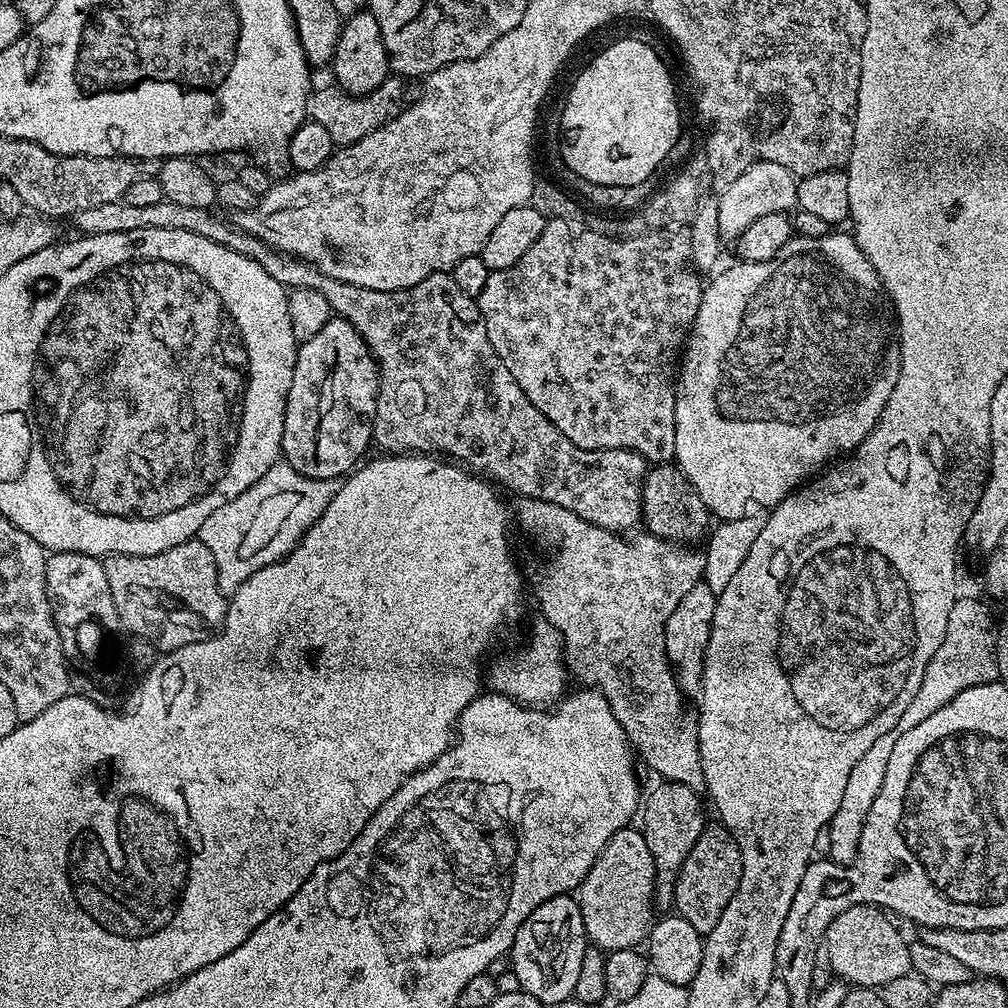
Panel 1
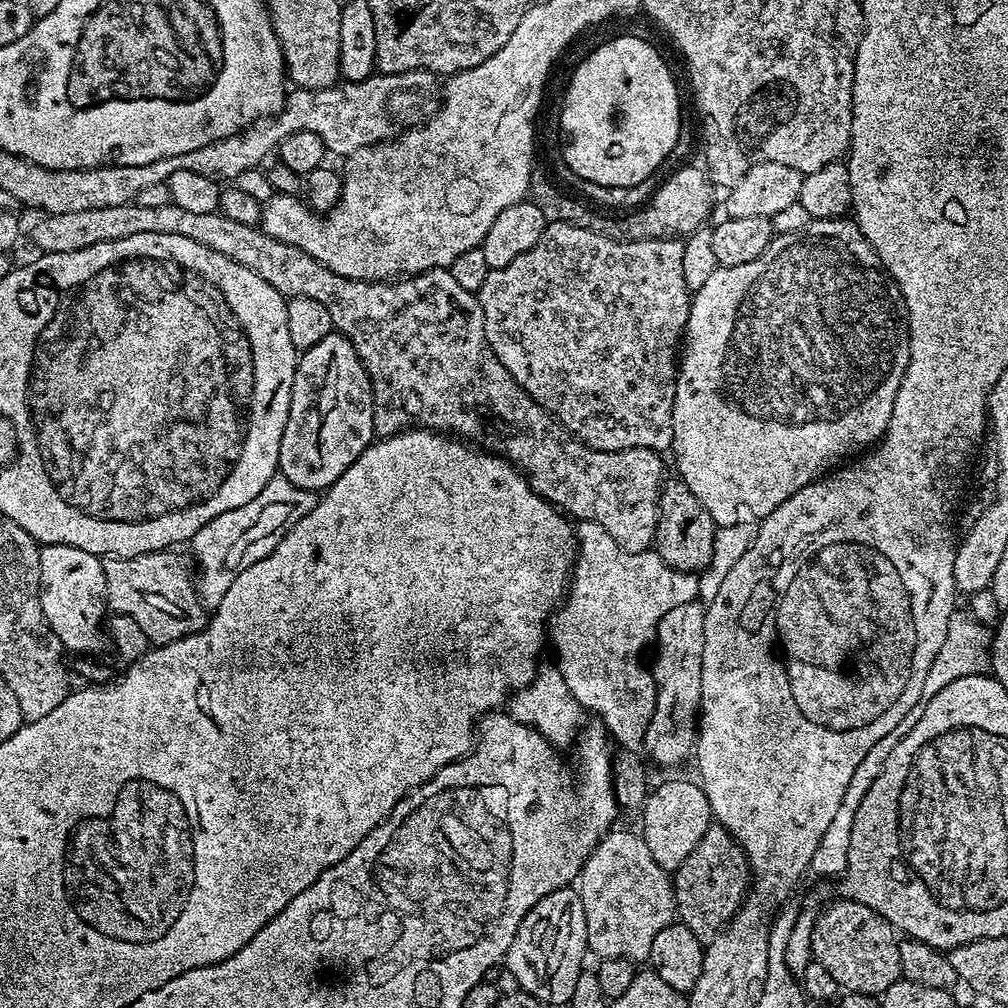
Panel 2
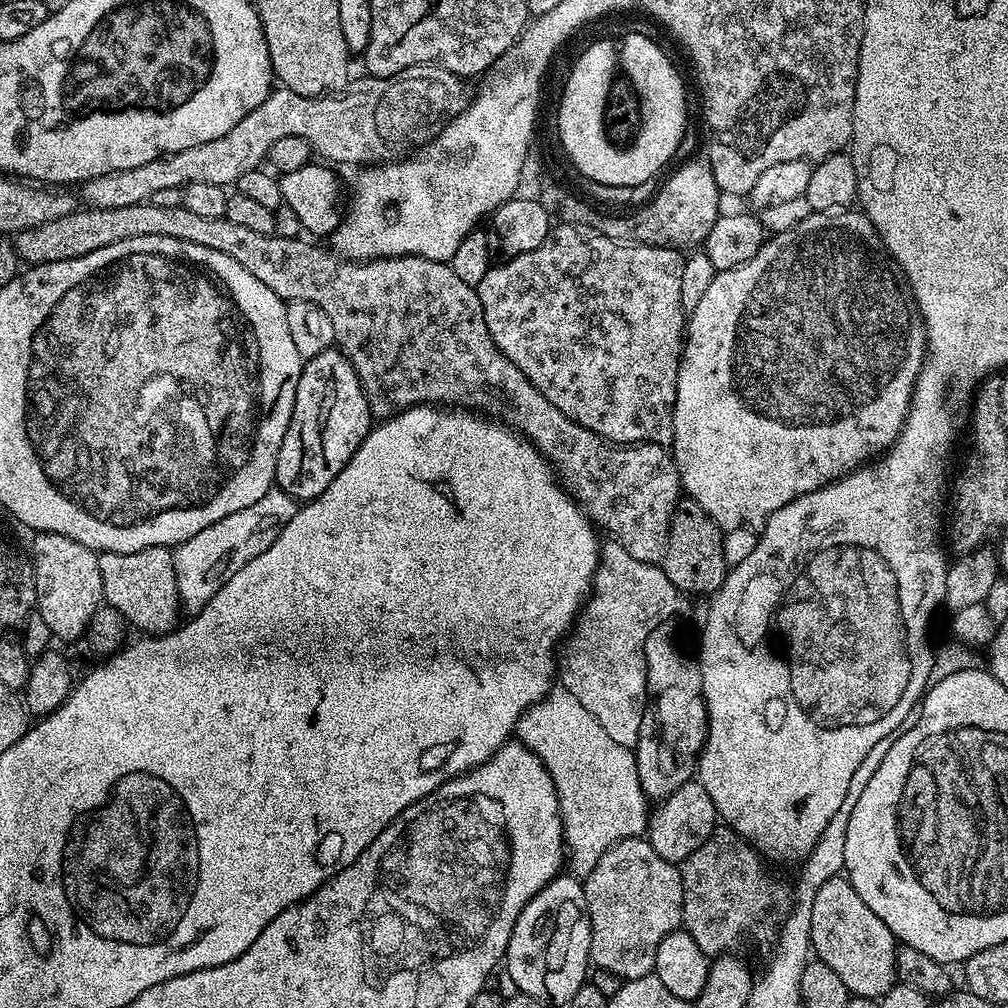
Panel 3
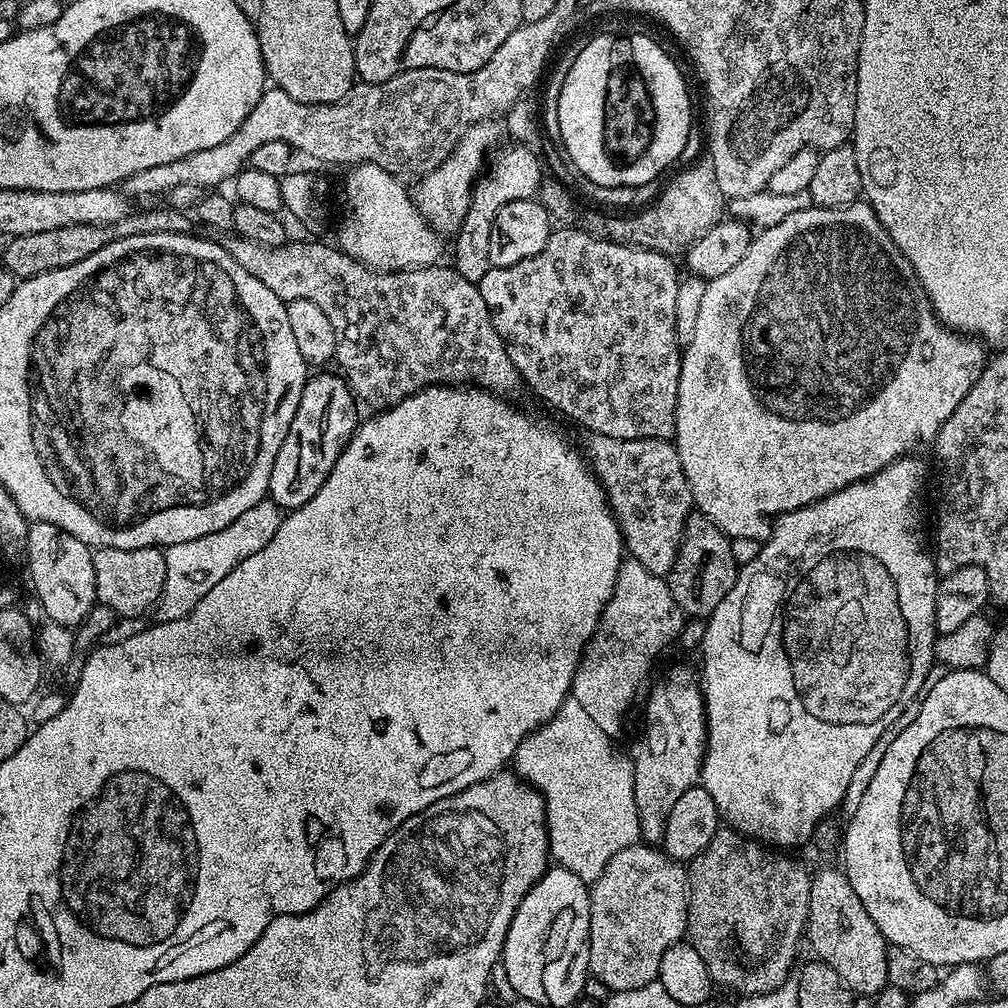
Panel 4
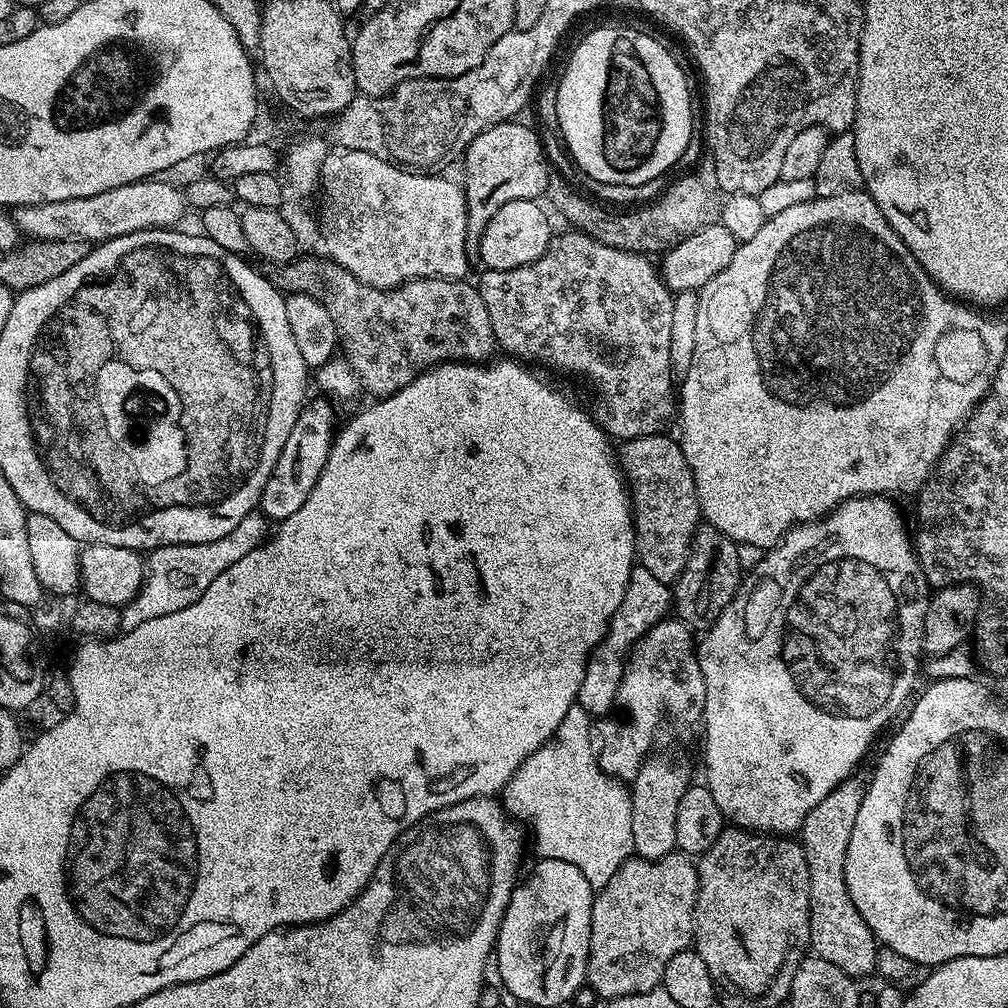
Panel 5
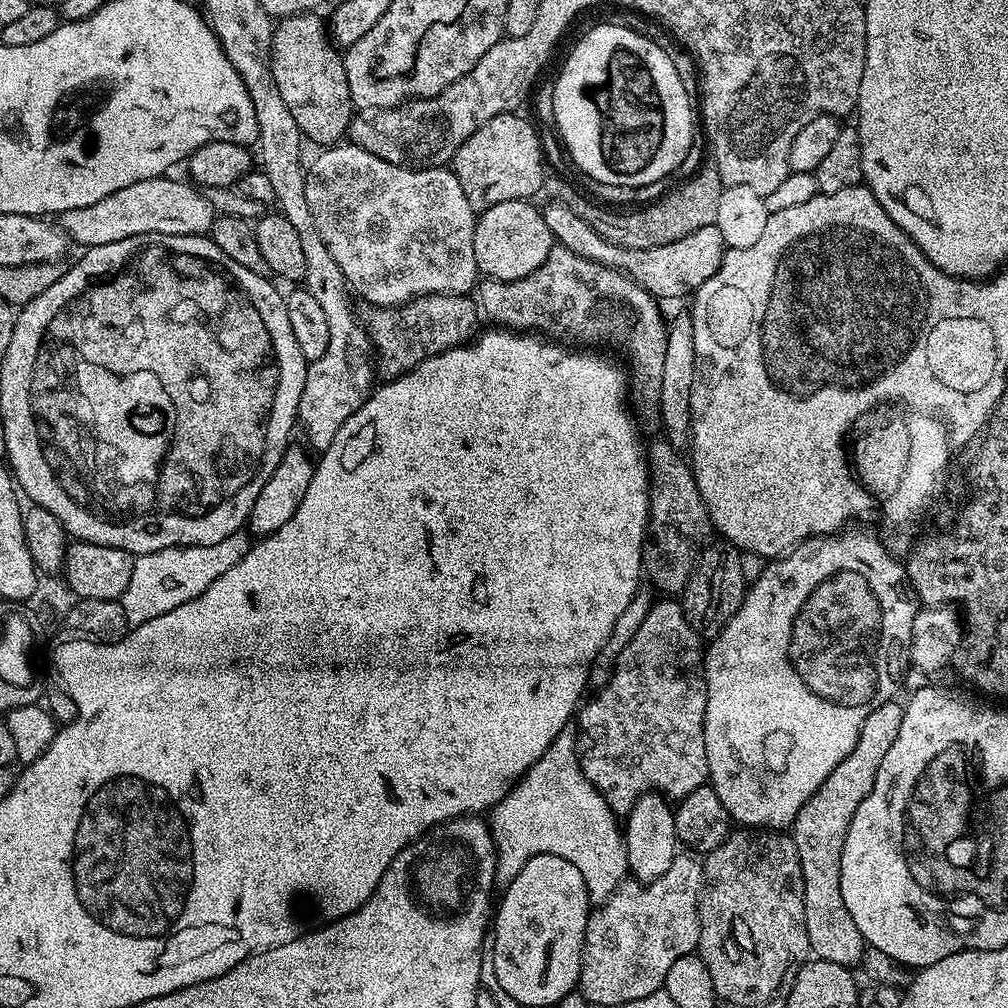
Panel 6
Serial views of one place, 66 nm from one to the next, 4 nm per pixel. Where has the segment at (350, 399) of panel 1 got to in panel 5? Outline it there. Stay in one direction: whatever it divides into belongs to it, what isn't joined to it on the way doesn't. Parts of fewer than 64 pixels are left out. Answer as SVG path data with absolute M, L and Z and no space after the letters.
M331 403L311 404L300 409L294 430L290 430L290 438L286 438L286 446L282 446L282 454L278 454L278 462L274 462L270 478L266 478L258 508L269 521L279 522L290 518L290 514L295 514L301 508L302 502L310 498L310 490L314 490L314 482L318 482L328 461L338 428L336 412L331 408Z

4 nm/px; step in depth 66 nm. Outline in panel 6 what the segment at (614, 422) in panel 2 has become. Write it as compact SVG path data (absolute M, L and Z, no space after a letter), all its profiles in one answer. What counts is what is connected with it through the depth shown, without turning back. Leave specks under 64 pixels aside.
M554 246L550 254L546 254L546 262L542 262L542 266L534 270L534 274L526 274L526 278L506 281L484 278L479 281L479 292L479 311L487 319L489 316L493 325L517 332L543 334L545 337L555 338L560 342L581 340L584 343L581 345L584 346L600 346L596 344L604 344L607 340L612 344L617 344L628 355L626 368L630 373L631 407L644 416L655 417L657 415L662 394L662 366L666 362L668 324L666 316L664 320L663 314L660 313L659 306L661 305L657 297L652 296L642 286L638 286L629 276L616 268L602 266L590 258L582 258L574 254L574 250Z

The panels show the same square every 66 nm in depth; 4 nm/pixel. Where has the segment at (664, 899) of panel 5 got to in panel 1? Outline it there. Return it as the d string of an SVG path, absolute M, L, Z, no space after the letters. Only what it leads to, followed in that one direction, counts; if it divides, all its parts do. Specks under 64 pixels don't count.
M636 826L618 830L606 842L578 889L585 937L605 953L639 949L647 941L648 930L654 923L655 890L654 858L650 858L643 831Z

